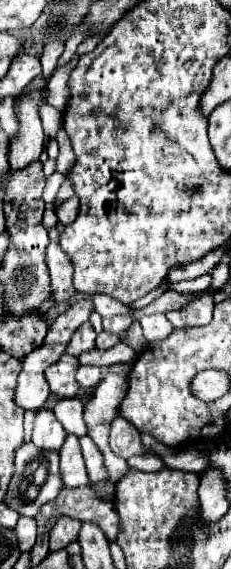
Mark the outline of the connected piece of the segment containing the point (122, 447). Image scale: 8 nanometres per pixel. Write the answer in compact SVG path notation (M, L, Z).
M117 417L113 423L111 423L111 437L109 437L109 443L111 443L111 449L115 455L123 457L123 459L129 459L133 455L145 455L151 451L147 451L143 445L141 445L141 437L139 437L139 431L137 427L133 427L127 419L123 417Z

